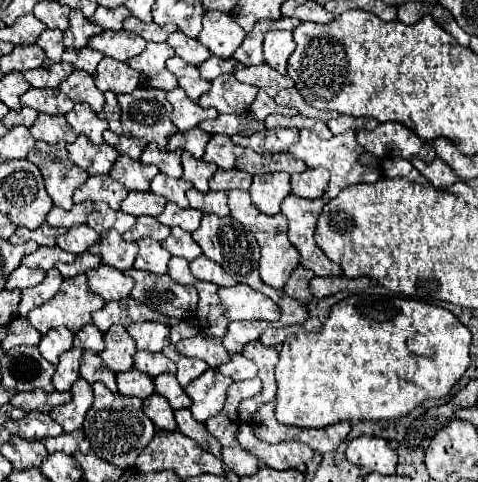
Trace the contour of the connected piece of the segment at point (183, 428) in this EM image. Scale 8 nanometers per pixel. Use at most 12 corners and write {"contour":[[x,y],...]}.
{"contour":[[189,409],[175,411],[177,427],[197,445],[221,455],[219,441],[193,419]]}

